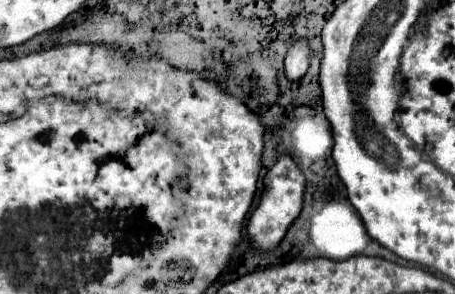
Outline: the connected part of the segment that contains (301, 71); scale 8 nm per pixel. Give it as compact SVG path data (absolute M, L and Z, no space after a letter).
M304 41L292 45L292 49L288 51L286 61L284 61L286 63L286 79L288 81L296 83L306 75L308 57L310 57L310 51L308 51L308 45Z

